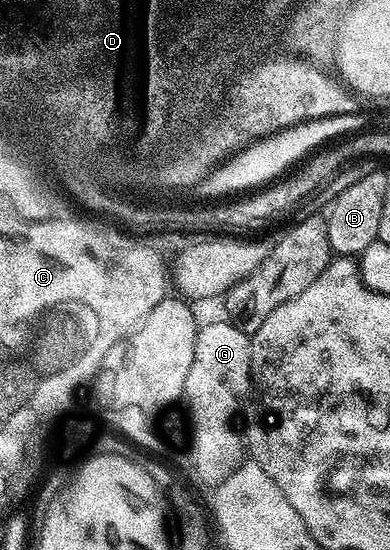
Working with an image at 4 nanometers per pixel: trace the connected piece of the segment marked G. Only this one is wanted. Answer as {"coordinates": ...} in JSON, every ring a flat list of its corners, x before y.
{"coordinates":[[228,320,209,322,197,332,195,356,191,360,191,372,187,372,187,384,183,395,187,404,187,434,193,437,192,472,199,472,201,478,209,478,209,488,216,488,220,482,227,480,235,468,246,461,247,451,244,437,233,427,233,417,241,406,241,401,251,394,251,348,250,335,244,334,238,326]]}

